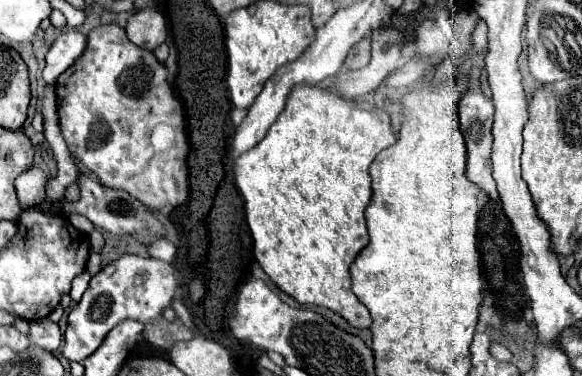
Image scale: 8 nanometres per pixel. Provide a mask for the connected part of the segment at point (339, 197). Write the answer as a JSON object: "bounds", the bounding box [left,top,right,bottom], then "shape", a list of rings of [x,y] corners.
{"bounds":[235,85,397,329],"shape":[[[297,85],[289,99],[285,109],[281,111],[281,115],[277,117],[277,121],[269,127],[267,135],[253,147],[249,149],[245,155],[241,155],[235,161],[235,183],[239,193],[245,199],[245,219],[247,225],[251,229],[251,237],[253,237],[253,255],[257,259],[257,263],[261,265],[261,269],[271,277],[271,281],[287,295],[291,295],[295,301],[299,303],[309,303],[309,305],[321,305],[327,307],[335,313],[339,313],[341,317],[345,317],[349,321],[351,327],[357,329],[369,329],[371,327],[371,315],[367,311],[367,307],[355,299],[355,293],[351,291],[351,275],[349,275],[349,267],[355,261],[355,255],[359,255],[359,251],[369,243],[369,235],[367,235],[367,227],[365,227],[365,217],[363,211],[371,201],[371,179],[369,179],[369,165],[371,161],[377,157],[379,151],[391,147],[397,141],[397,137],[391,131],[391,121],[389,115],[383,109],[377,109],[375,105],[363,103],[363,101],[351,101],[351,99],[341,99],[335,97],[331,91],[327,89],[319,89],[319,87],[311,87],[311,85]]]}

